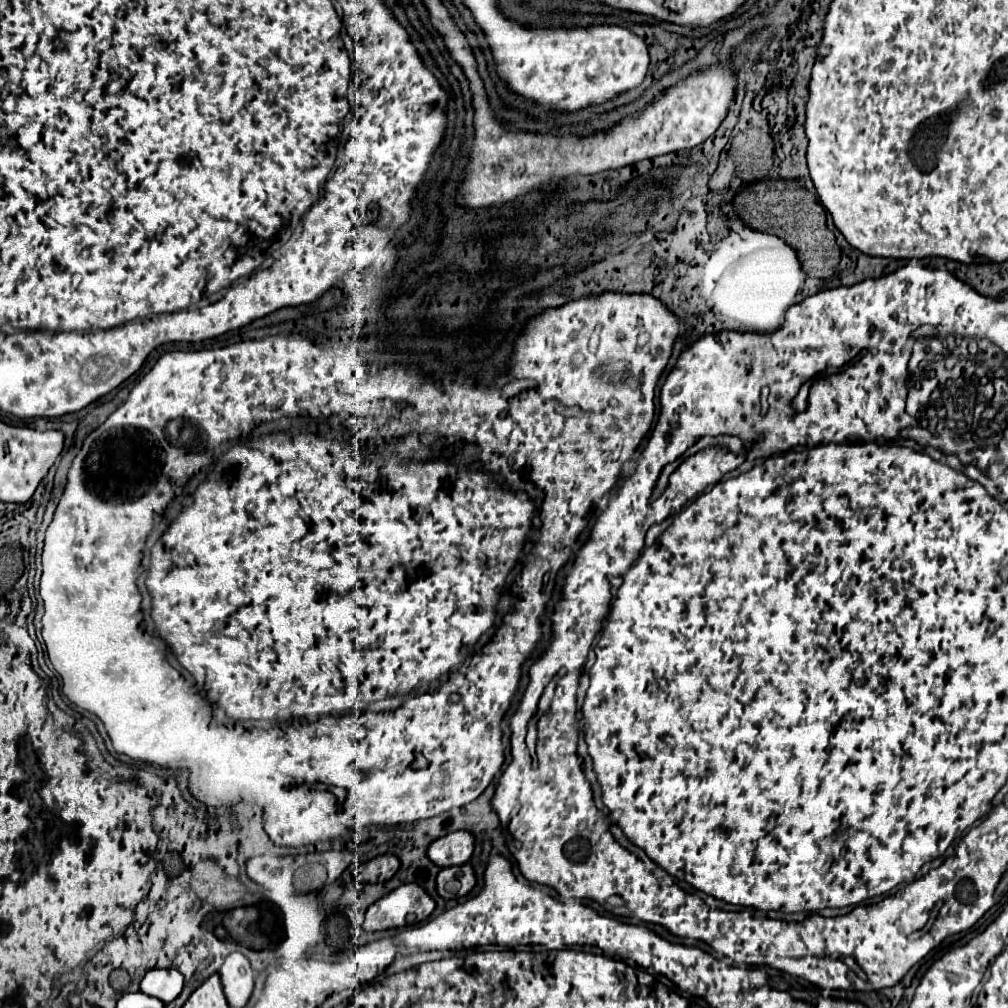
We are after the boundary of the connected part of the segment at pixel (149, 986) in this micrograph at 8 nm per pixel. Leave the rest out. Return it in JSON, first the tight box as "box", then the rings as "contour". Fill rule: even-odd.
{"box":[140,968,184,1004],"contour":[[[156,968],[144,976],[144,980],[140,982],[140,992],[158,998],[164,1004],[170,1004],[180,996],[182,984],[184,984],[184,976],[178,970]]]}

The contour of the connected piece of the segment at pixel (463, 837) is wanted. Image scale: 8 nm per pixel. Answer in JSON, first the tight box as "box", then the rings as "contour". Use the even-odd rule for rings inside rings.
{"box":[426,830,474,868],"contour":[[[458,830],[434,840],[428,846],[426,856],[438,868],[448,868],[448,866],[466,864],[472,856],[472,850],[474,850],[474,836],[466,830]]]}

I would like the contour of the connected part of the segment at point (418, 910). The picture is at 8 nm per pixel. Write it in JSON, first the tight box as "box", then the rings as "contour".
{"box":[362,884,436,932],"contour":[[[402,884],[366,910],[362,930],[380,932],[388,928],[410,926],[408,918],[422,922],[432,914],[434,908],[436,904],[424,888],[418,884]]]}

